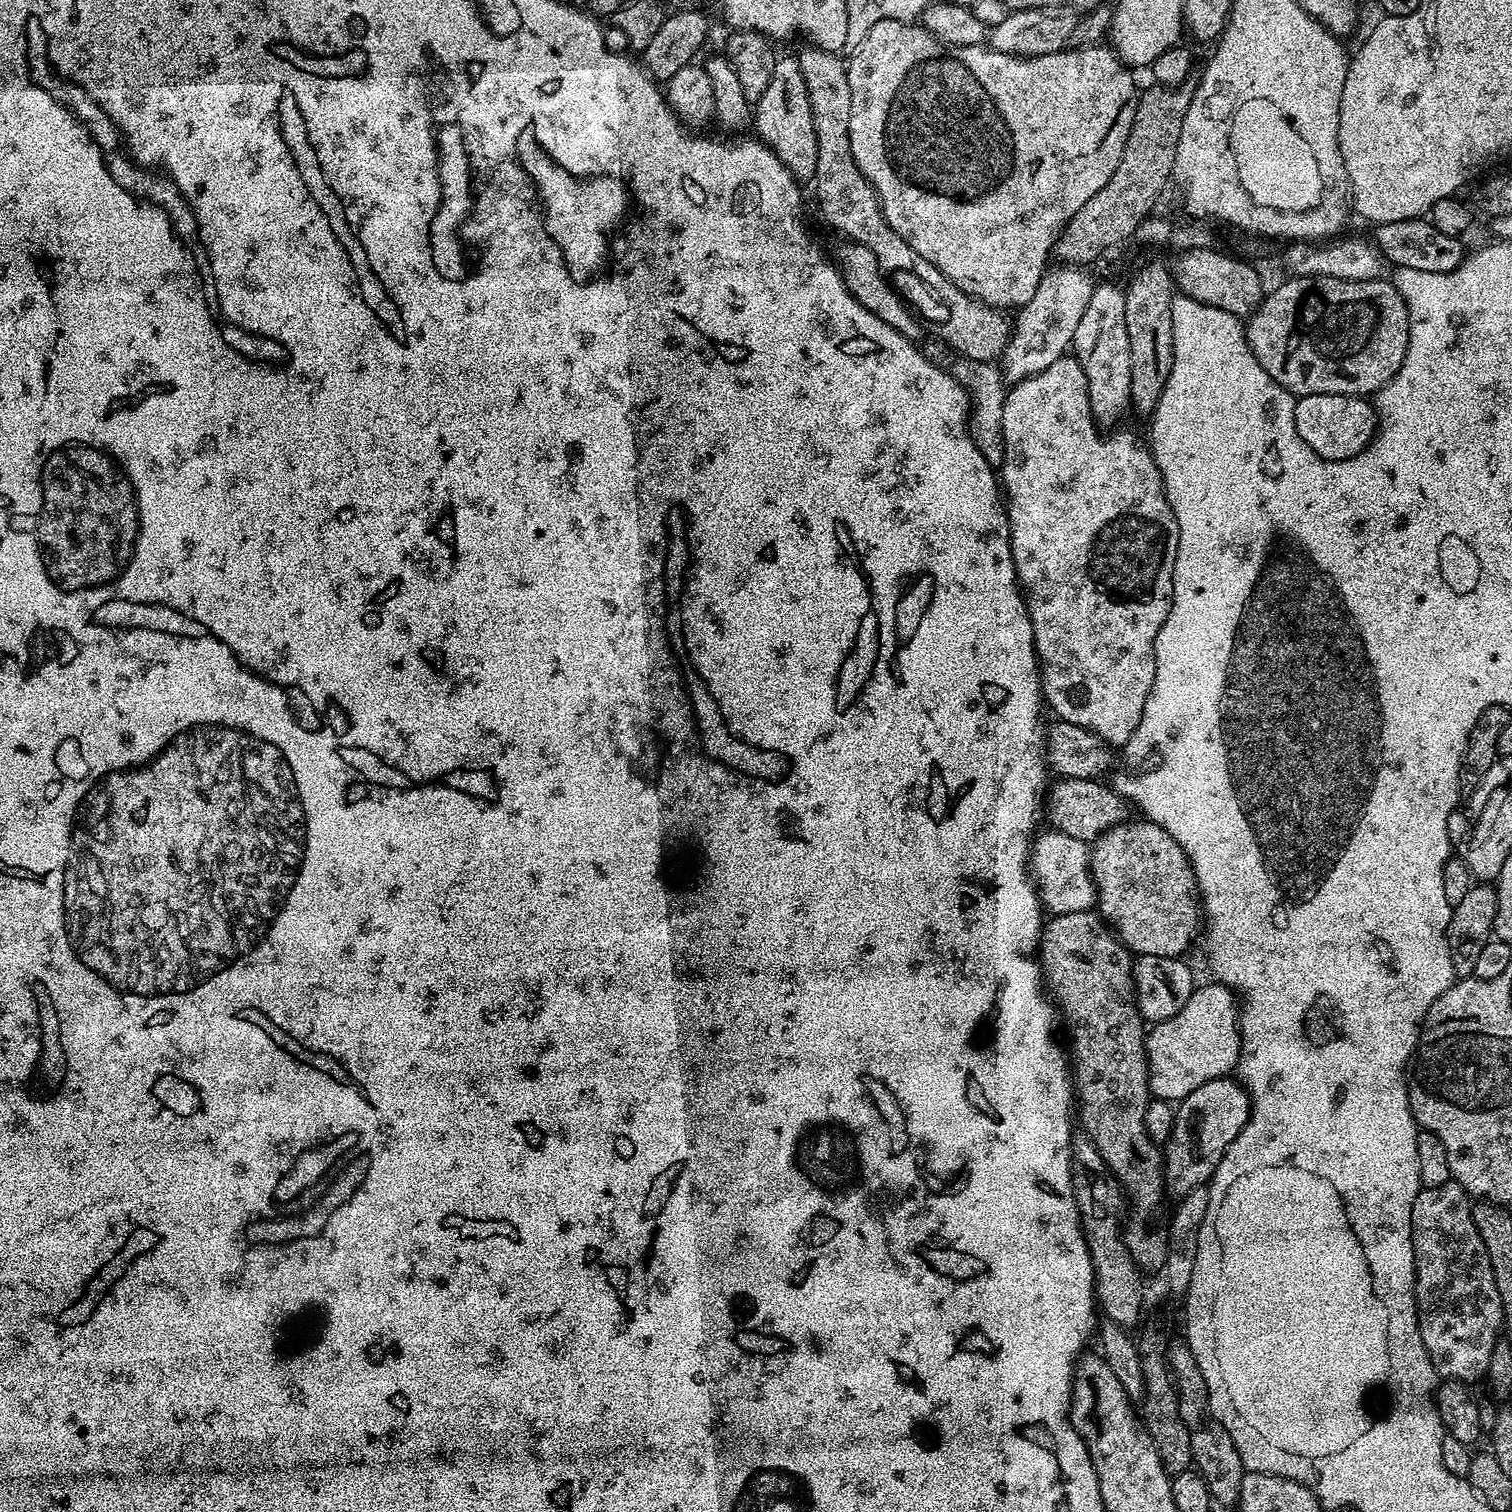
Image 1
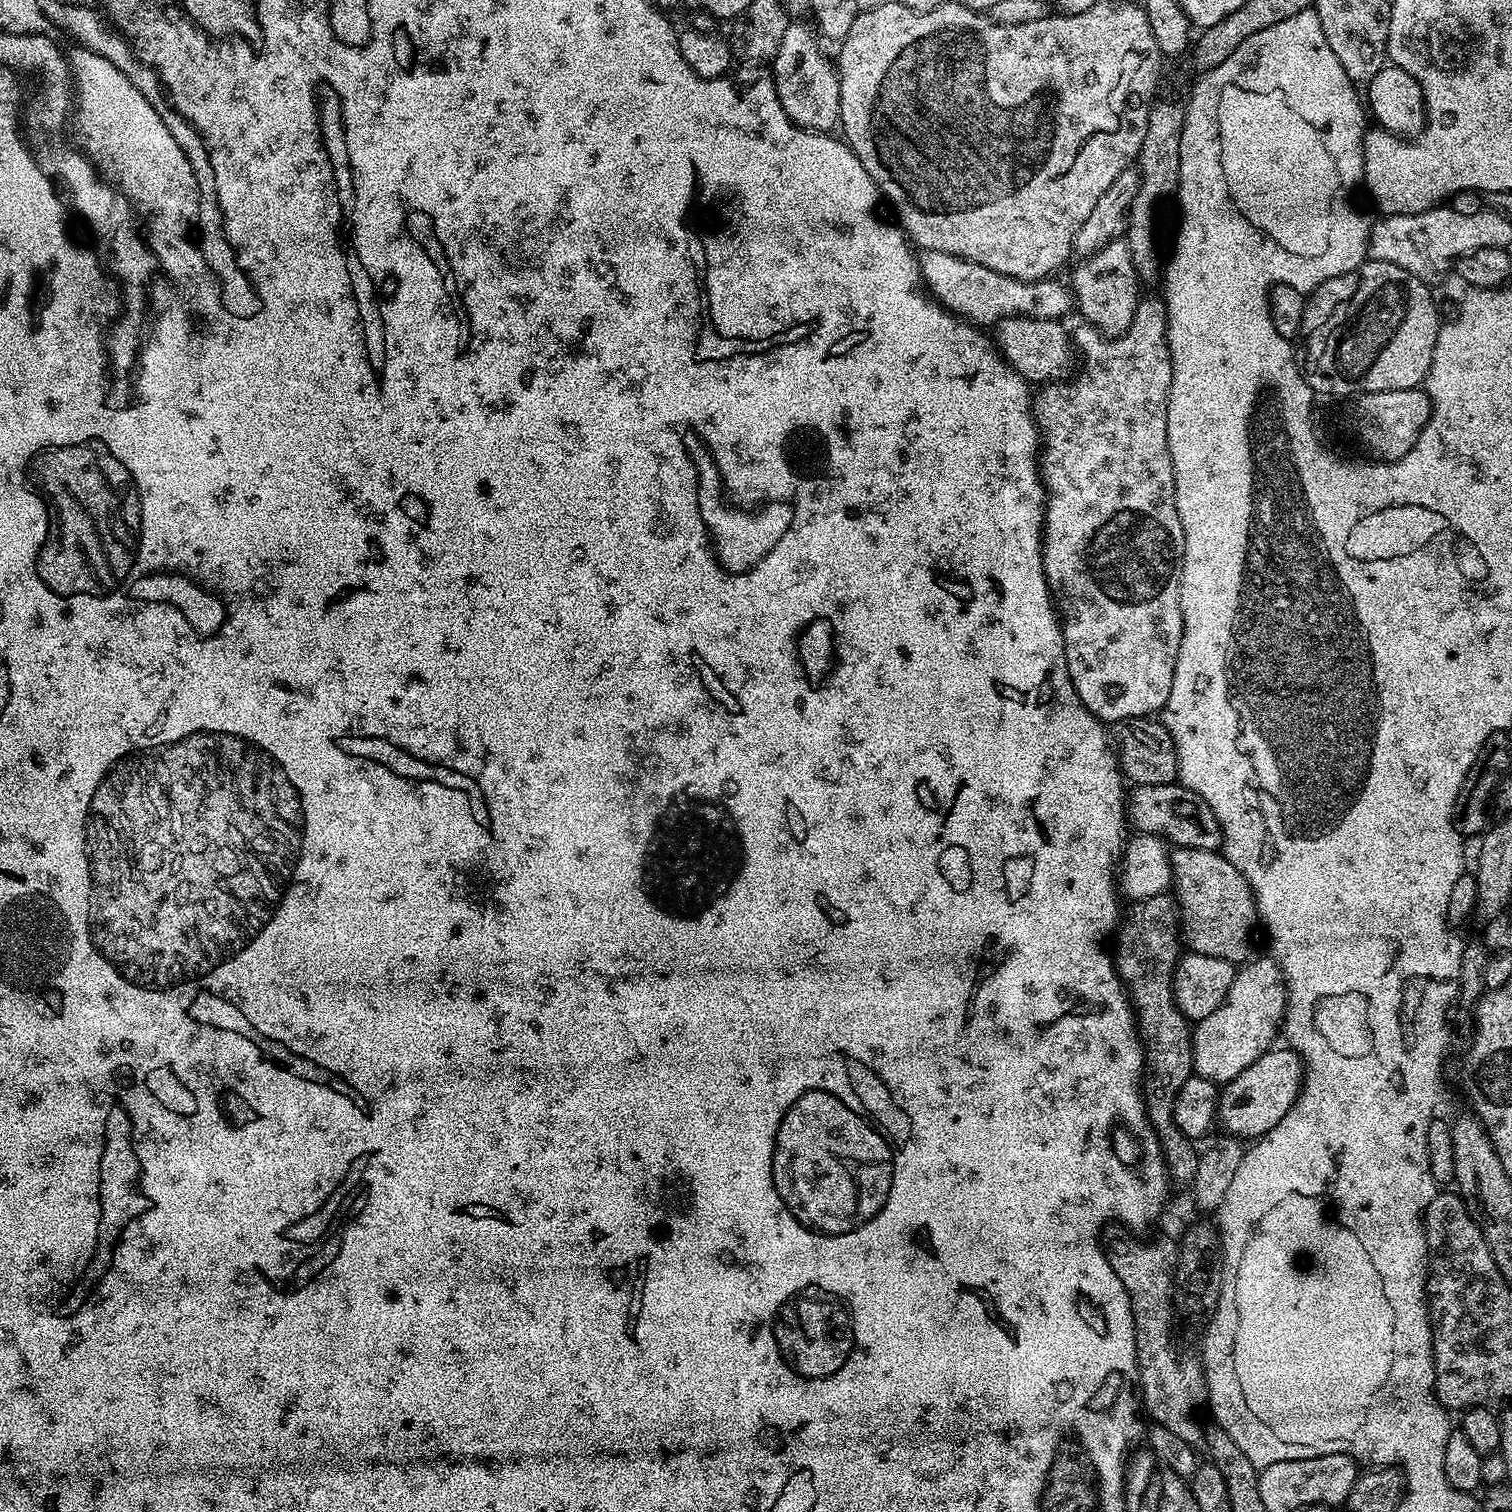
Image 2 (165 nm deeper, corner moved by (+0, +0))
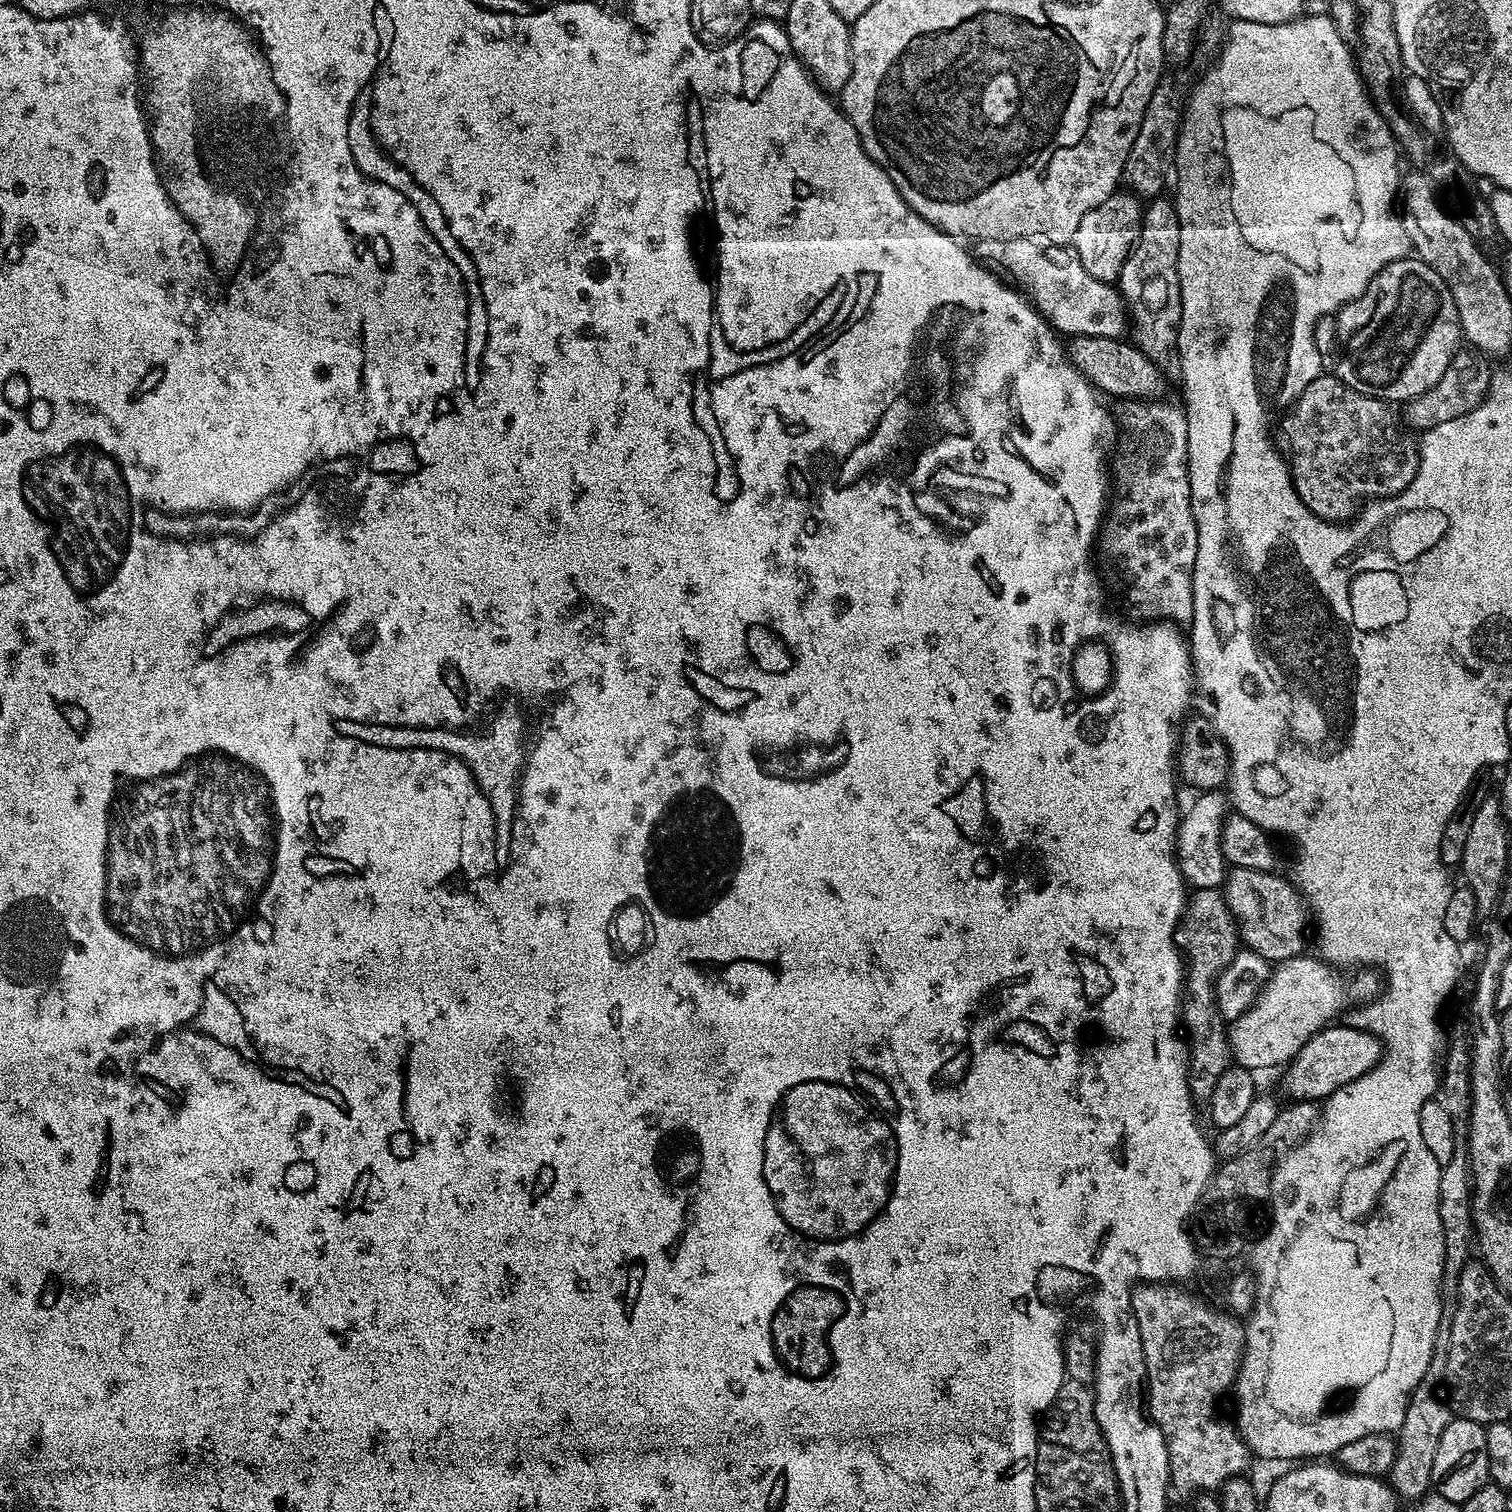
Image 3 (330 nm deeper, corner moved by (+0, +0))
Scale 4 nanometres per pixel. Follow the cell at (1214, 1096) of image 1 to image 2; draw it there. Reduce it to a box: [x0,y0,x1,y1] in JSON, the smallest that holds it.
[1216,1046,1304,1142]

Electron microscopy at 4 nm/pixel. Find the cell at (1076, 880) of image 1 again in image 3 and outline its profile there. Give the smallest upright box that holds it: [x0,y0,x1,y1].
[1176,790,1230,889]

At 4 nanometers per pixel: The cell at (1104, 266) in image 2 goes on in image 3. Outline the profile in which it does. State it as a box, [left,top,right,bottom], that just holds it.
[1071,190,1141,284]

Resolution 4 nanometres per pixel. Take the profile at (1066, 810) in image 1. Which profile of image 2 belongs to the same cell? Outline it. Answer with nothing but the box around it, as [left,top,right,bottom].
[1126,782,1224,852]

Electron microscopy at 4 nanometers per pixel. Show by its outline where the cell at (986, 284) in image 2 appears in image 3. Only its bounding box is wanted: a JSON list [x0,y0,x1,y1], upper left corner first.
[974,238,1130,338]

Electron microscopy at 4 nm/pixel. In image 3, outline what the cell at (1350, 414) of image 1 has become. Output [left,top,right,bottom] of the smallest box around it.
[1402,350,1493,430]

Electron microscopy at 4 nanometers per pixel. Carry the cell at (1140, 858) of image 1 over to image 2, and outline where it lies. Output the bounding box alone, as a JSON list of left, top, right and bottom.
[1172,847,1257,966]

